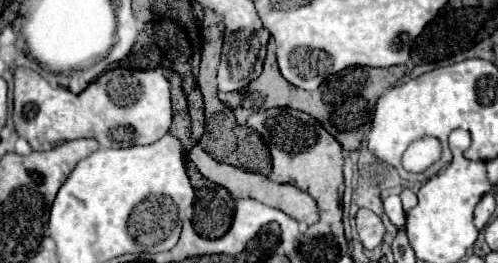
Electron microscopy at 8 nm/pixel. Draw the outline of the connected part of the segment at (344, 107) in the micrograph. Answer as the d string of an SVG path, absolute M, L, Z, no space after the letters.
M273 38L267 44L267 58L263 72L257 80L253 80L249 86L245 86L239 92L219 92L221 102L233 108L233 114L239 124L245 124L247 118L253 112L275 108L275 106L289 106L301 112L307 112L315 116L323 128L335 136L335 140L345 148L345 150L357 150L361 146L363 136L371 128L371 120L375 114L375 104L381 94L385 94L391 84L401 80L407 74L407 66L391 66L391 68L347 68L335 76L329 78L329 84L321 84L317 90L307 92L295 86L289 86L285 78L281 78L281 72L277 70L277 58L275 58L275 42Z

